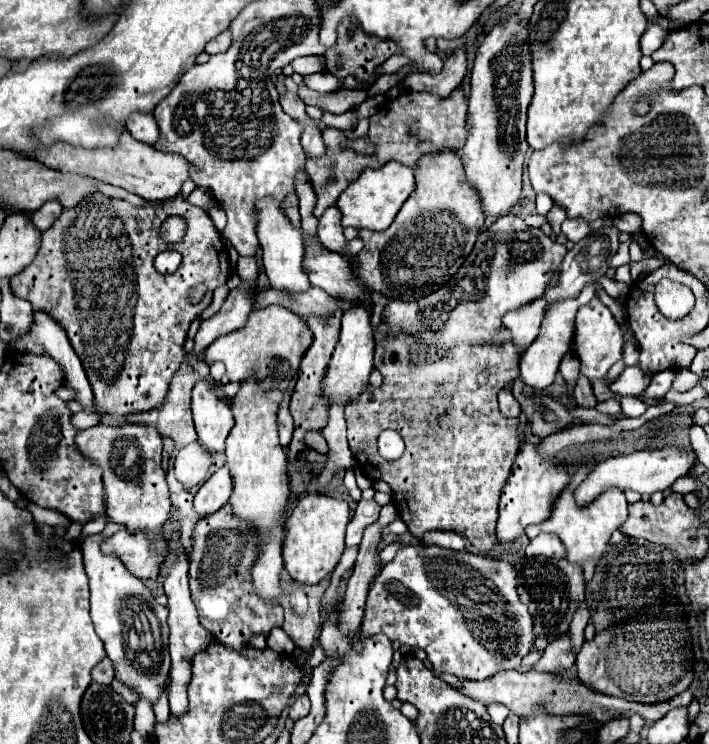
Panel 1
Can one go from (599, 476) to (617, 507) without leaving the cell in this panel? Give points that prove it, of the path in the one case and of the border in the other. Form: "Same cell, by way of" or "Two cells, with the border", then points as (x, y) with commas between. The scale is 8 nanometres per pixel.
Two cells, with the border (585, 507), (607, 490), (619, 489), (624, 494)

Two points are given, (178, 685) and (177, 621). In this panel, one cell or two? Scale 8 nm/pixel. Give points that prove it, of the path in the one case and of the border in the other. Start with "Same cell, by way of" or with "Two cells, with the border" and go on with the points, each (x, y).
Same cell, by way of (178, 666)

